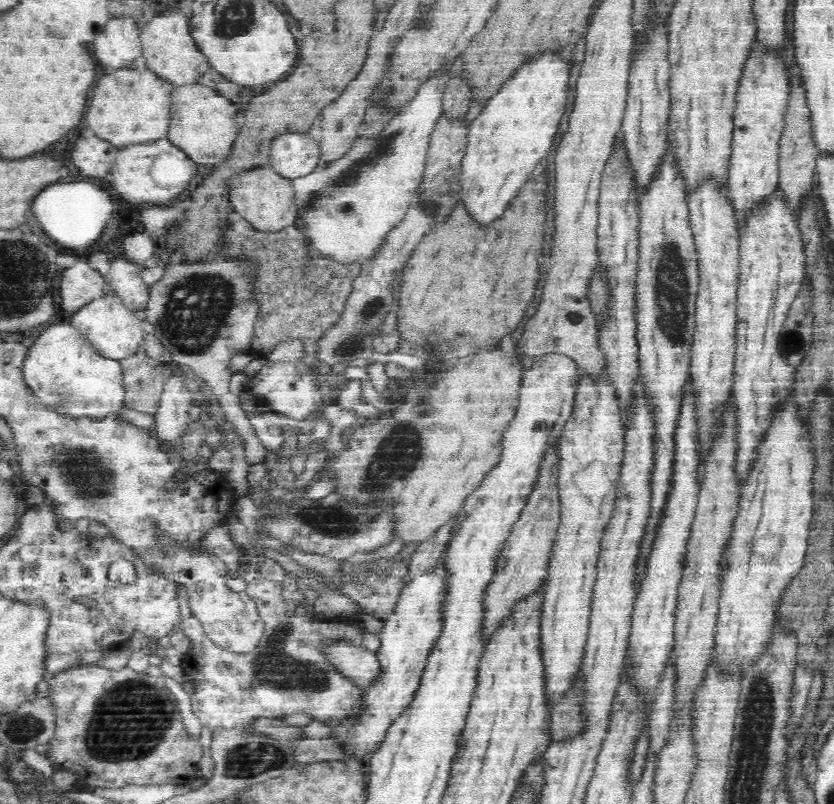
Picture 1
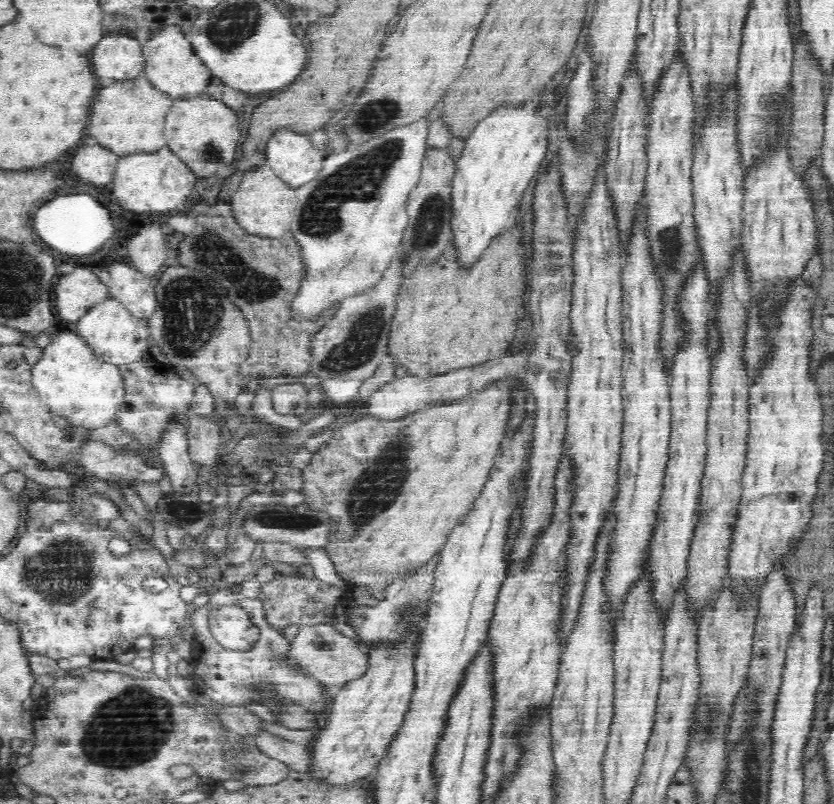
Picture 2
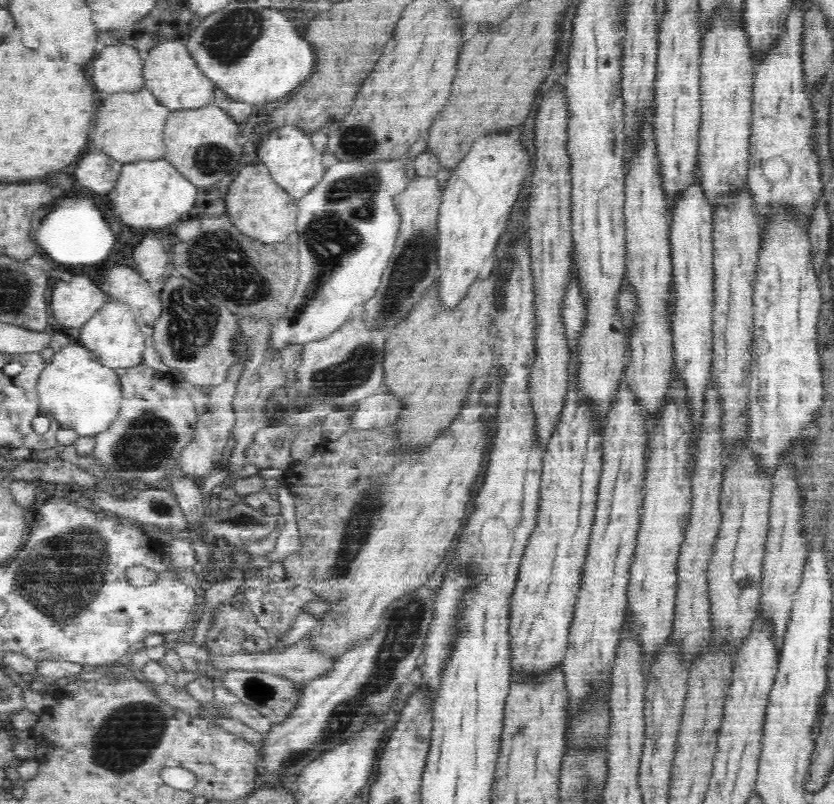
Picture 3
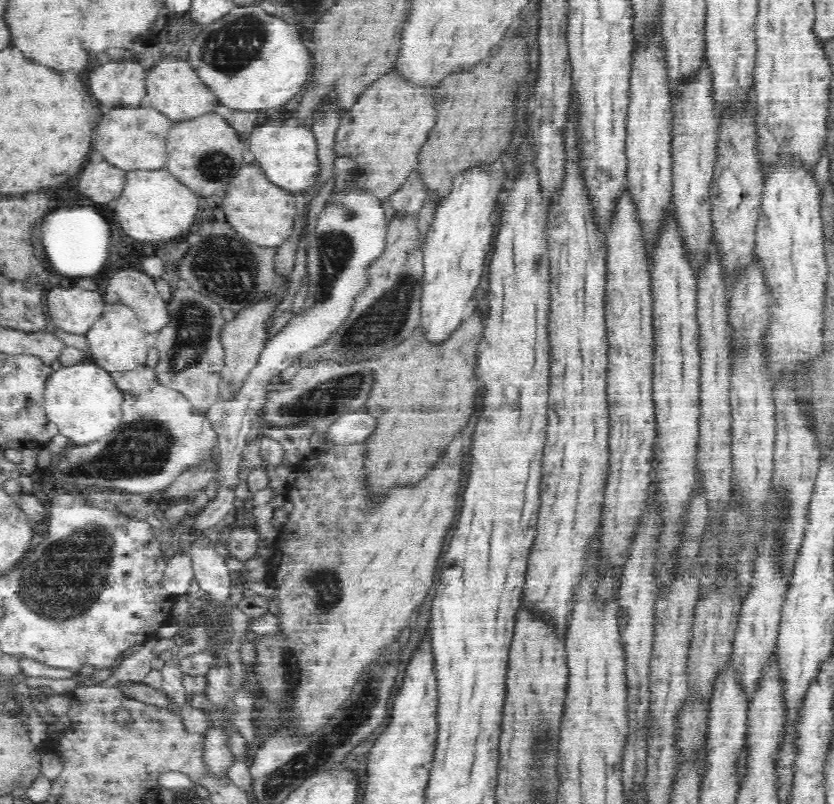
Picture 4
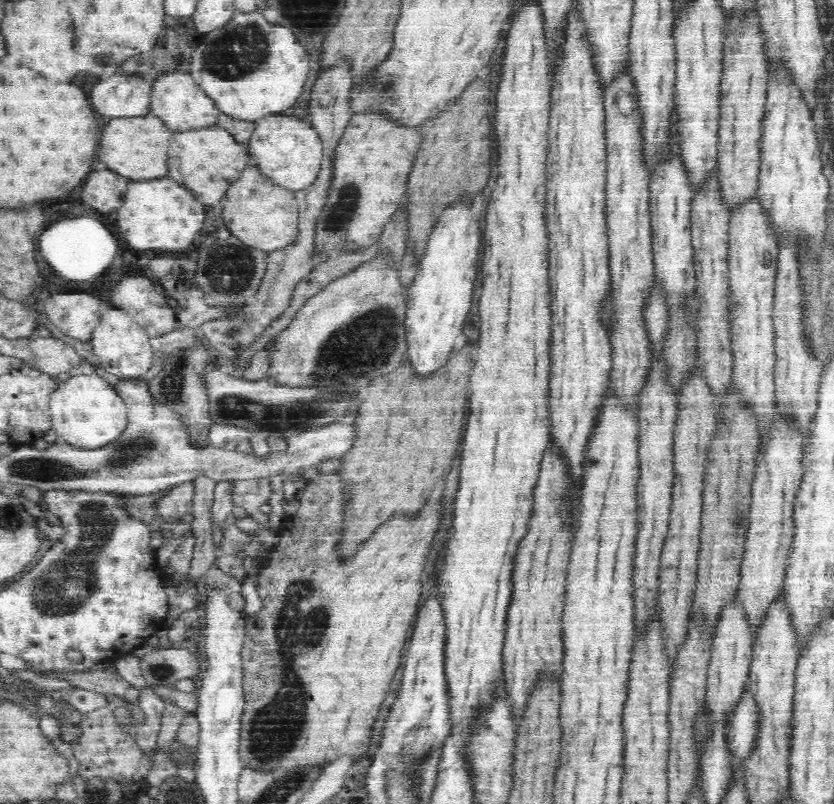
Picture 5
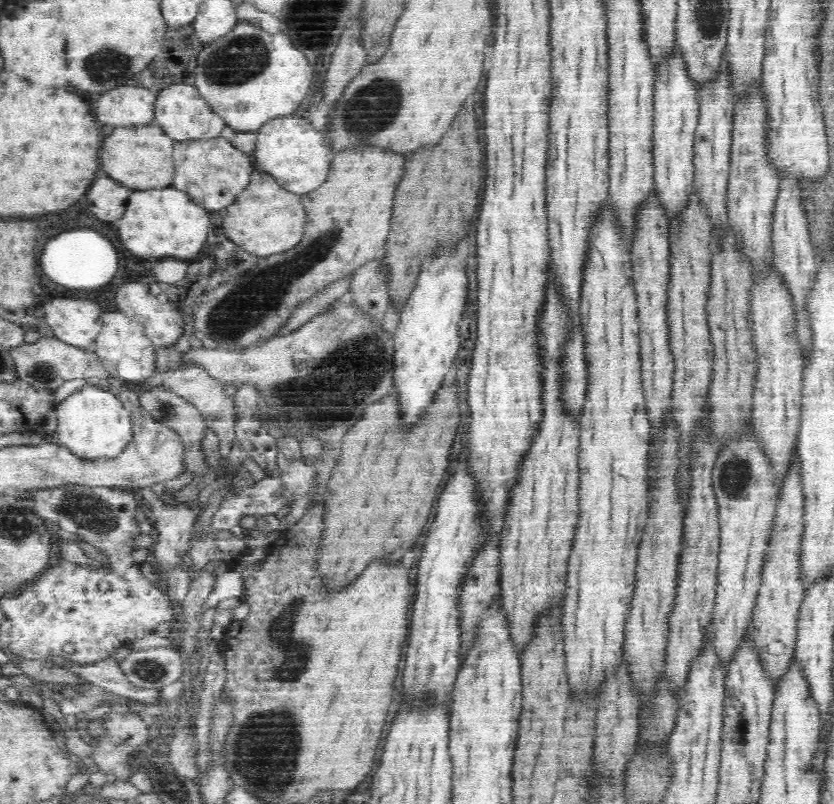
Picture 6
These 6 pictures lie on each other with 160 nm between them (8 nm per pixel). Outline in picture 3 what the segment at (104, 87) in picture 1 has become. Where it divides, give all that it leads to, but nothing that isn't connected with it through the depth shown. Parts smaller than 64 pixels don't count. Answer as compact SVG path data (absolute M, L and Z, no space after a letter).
M148 88L110 92L96 110L94 128L90 130L90 142L94 148L123 163L140 158L160 158L165 156L163 130L166 118L173 110L162 104Z

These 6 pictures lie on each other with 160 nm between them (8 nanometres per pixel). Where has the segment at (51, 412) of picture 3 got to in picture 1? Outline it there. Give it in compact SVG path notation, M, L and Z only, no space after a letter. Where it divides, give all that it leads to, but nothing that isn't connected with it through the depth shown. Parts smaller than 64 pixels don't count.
M69 319L68 322L52 324L40 332L38 338L28 348L22 366L22 376L26 387L32 391L38 401L48 410L61 415L100 419L110 412L118 412L125 402L125 388L120 361L100 355L84 334L71 324Z

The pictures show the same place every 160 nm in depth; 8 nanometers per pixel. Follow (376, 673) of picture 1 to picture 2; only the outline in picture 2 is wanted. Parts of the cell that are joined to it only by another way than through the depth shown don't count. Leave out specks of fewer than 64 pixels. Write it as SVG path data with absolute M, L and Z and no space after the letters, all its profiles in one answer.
M325 622L297 627L291 652L291 656L299 666L303 666L303 670L330 687L341 687L362 678L369 669L369 653L362 647L362 643L344 636L333 625Z

